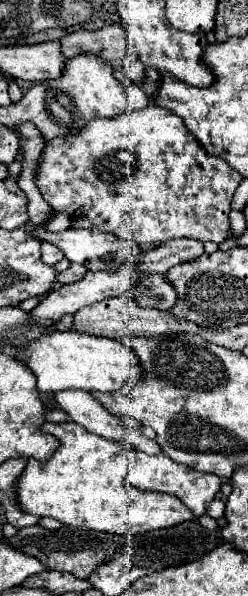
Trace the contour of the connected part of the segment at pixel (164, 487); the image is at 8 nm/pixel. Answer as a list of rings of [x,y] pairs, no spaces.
[[[136,453],[136,463],[134,469],[130,469],[126,483],[130,483],[136,489],[150,489],[150,491],[164,491],[170,495],[176,495],[188,509],[194,511],[196,517],[200,517],[206,509],[206,503],[214,499],[214,495],[220,489],[220,479],[216,479],[214,475],[204,475],[200,471],[194,471],[188,465],[176,463],[172,459],[168,459],[168,455],[158,453],[158,455],[146,455],[146,453]]]

